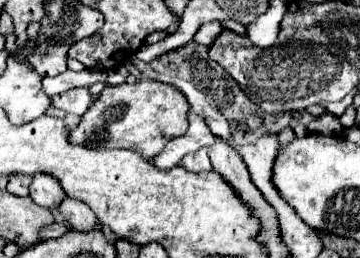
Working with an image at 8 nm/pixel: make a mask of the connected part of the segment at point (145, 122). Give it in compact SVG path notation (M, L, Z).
M157 80L125 82L119 86L105 86L97 102L83 114L79 126L69 140L87 148L129 148L153 160L173 136L181 136L189 128L189 104L181 90Z

